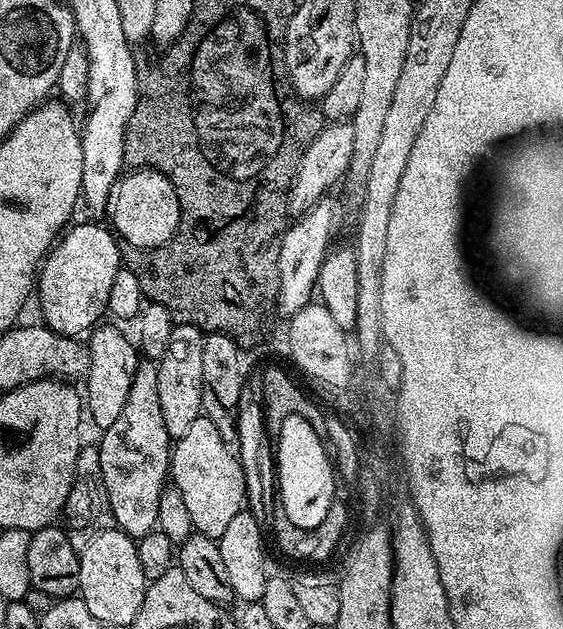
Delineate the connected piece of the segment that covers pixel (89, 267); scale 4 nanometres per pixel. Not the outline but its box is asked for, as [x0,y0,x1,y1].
[38,222,122,336]

